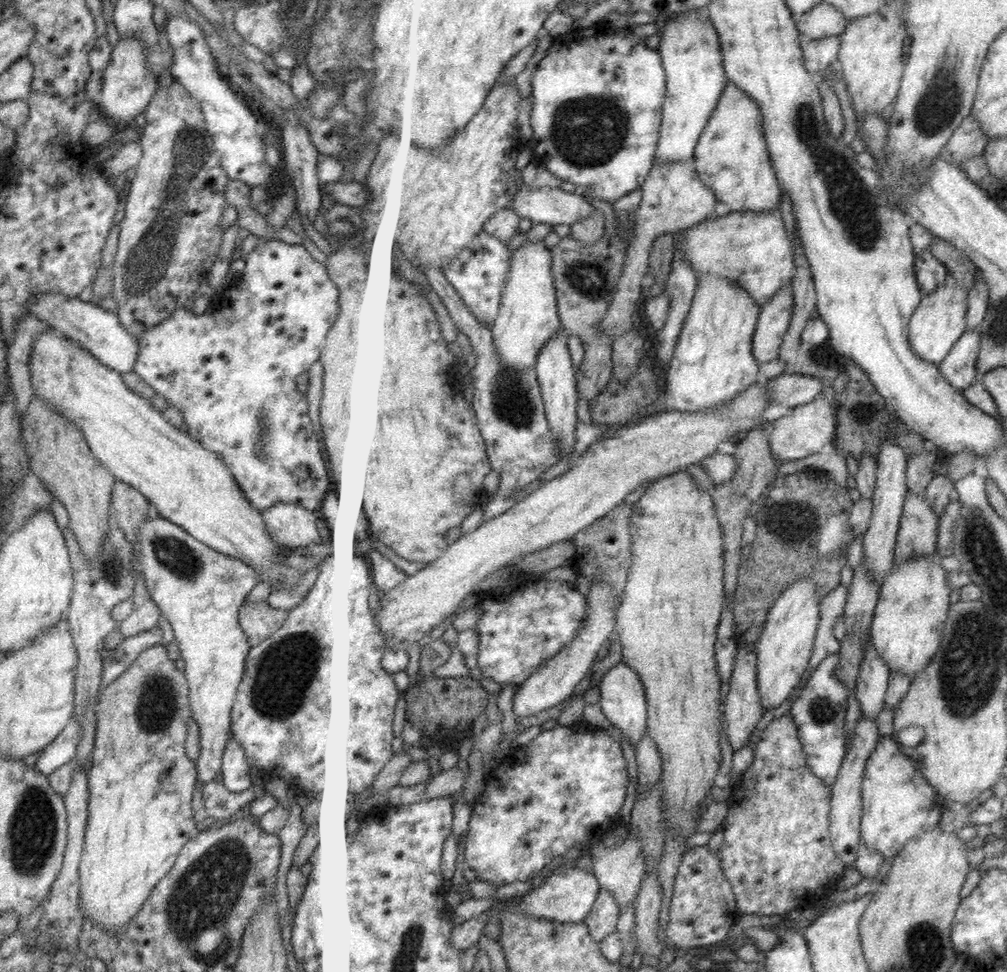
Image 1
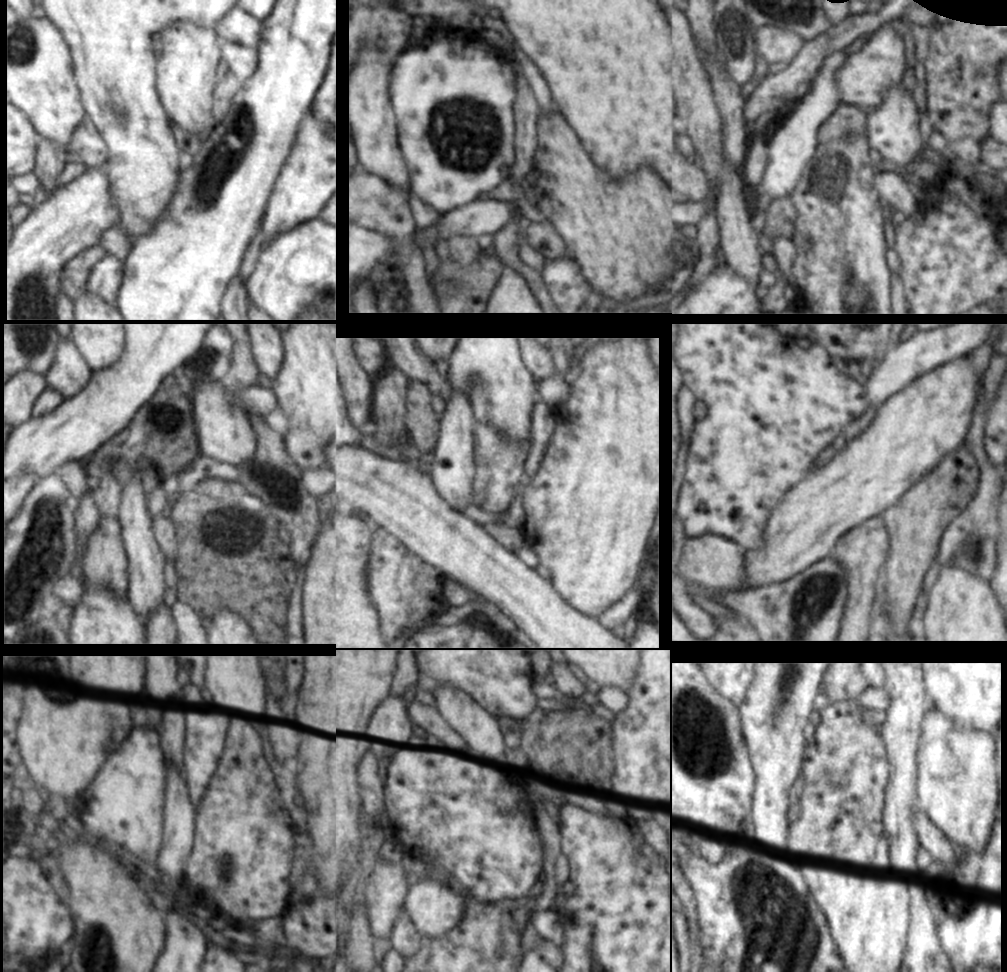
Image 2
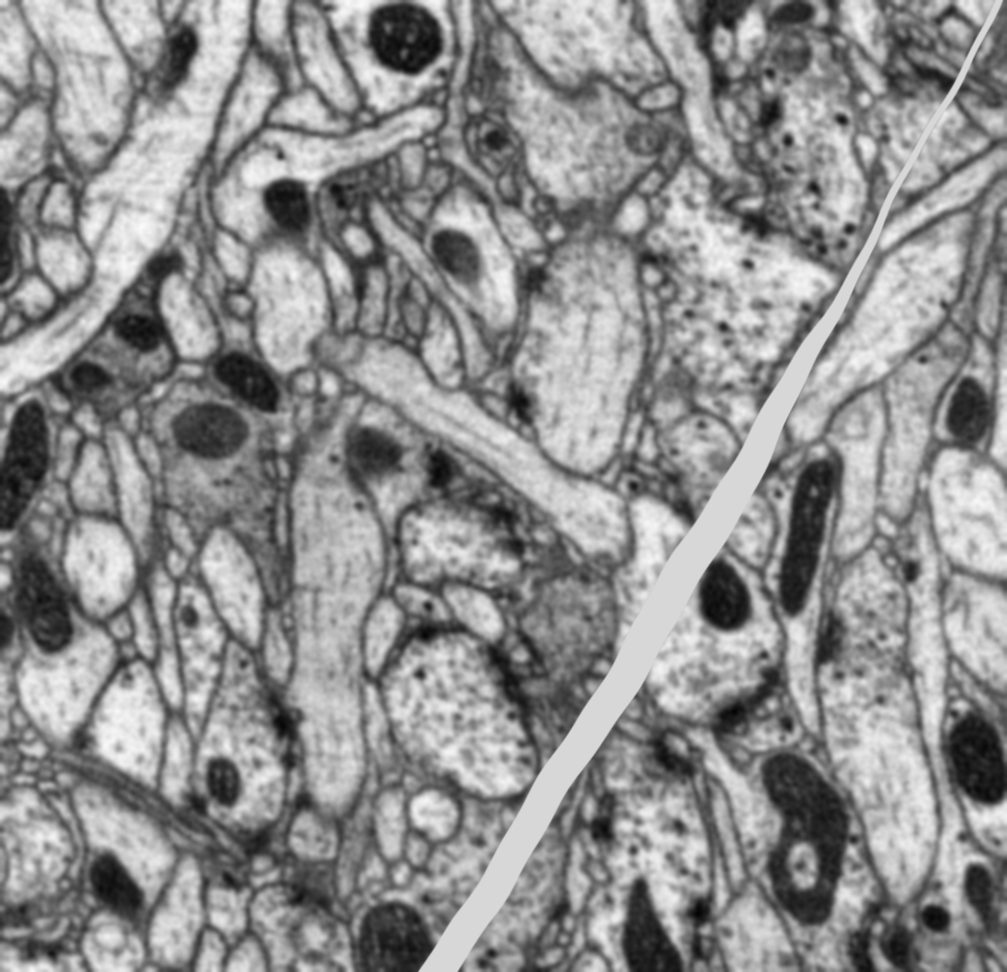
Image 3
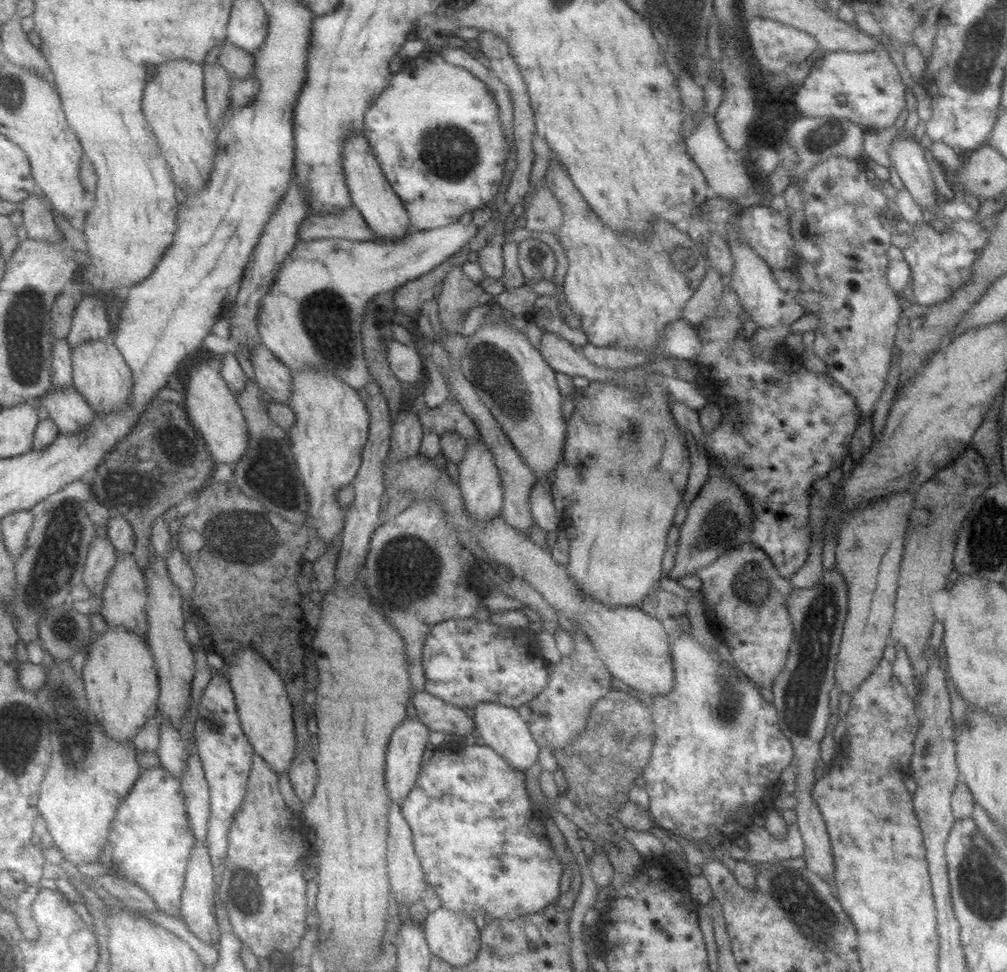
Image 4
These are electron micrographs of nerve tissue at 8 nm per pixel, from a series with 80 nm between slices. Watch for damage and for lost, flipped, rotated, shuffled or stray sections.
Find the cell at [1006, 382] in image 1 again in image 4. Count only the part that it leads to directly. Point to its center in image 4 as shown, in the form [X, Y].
[11, 434]

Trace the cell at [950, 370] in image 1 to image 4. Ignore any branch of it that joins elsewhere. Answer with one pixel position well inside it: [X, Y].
[72, 412]

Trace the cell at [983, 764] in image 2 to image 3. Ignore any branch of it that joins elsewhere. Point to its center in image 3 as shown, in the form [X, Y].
[979, 624]

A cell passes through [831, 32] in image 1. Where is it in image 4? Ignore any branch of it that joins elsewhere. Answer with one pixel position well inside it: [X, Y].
[239, 64]

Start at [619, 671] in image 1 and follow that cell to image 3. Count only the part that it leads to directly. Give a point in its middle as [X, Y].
[386, 621]

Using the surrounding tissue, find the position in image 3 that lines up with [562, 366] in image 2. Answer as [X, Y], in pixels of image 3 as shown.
[539, 231]

